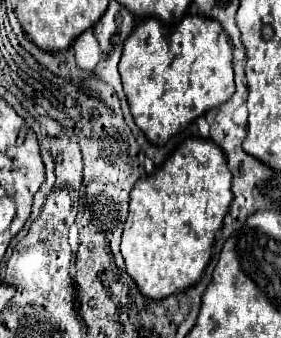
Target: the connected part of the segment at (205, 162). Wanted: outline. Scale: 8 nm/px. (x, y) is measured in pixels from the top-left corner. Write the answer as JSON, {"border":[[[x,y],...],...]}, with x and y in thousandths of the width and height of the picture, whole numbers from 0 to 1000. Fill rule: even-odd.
{"border":[[[690,405],[662,411],[555,512],[505,524],[477,547],[463,571],[463,630],[434,689],[434,760],[448,778],[448,808],[470,820],[505,873],[569,891],[626,861],[690,849],[712,831],[754,754],[762,695],[790,672],[790,648],[826,601],[819,541],[826,512],[790,441],[747,411]]]}

